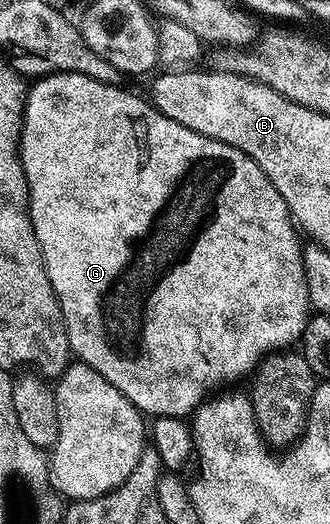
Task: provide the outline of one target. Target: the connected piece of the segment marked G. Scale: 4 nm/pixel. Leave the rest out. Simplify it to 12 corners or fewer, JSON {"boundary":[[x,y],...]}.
{"boundary":[[80,73],[19,158],[72,354],[186,418],[302,338],[237,147]]}

